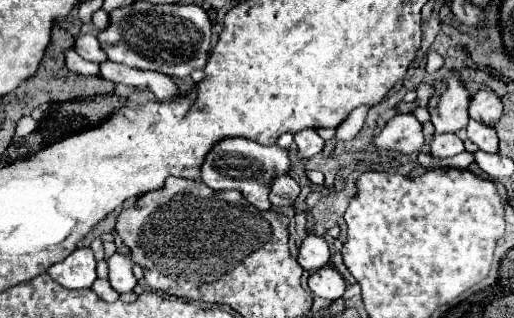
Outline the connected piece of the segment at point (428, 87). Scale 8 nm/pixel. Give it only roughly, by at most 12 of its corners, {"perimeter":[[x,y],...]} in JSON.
{"perimeter":[[421,84],[417,88],[417,100],[411,102],[417,106],[427,108],[433,96],[433,84]]}

